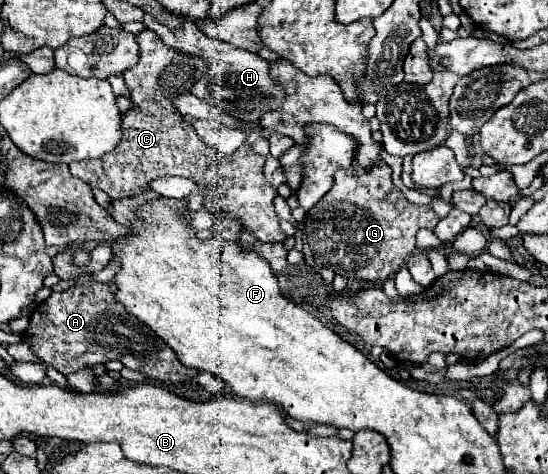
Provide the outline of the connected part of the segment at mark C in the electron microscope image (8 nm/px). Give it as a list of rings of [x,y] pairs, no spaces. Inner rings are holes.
[[[148,28],[136,34],[136,40],[140,44],[140,62],[122,74],[134,104],[134,108],[124,114],[124,140],[114,152],[108,152],[100,160],[72,162],[70,174],[84,180],[90,188],[104,190],[112,200],[142,194],[146,184],[160,176],[190,178],[202,186],[212,186],[224,200],[226,212],[240,218],[242,226],[258,240],[284,242],[286,234],[280,230],[280,220],[274,212],[276,190],[264,178],[266,158],[250,150],[248,144],[242,144],[234,154],[220,154],[216,148],[208,146],[172,106],[172,96],[188,92],[192,84],[206,74],[208,60],[166,46]]]

